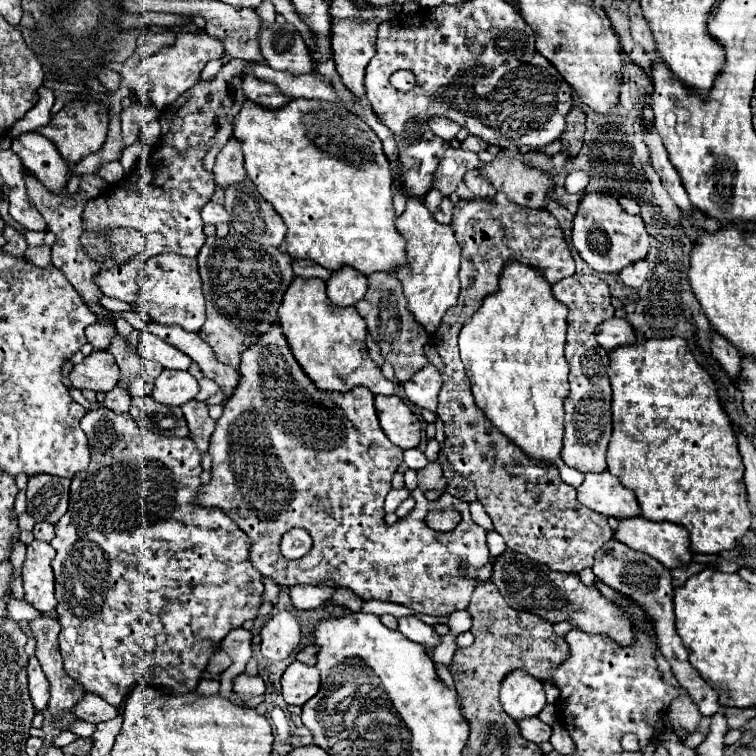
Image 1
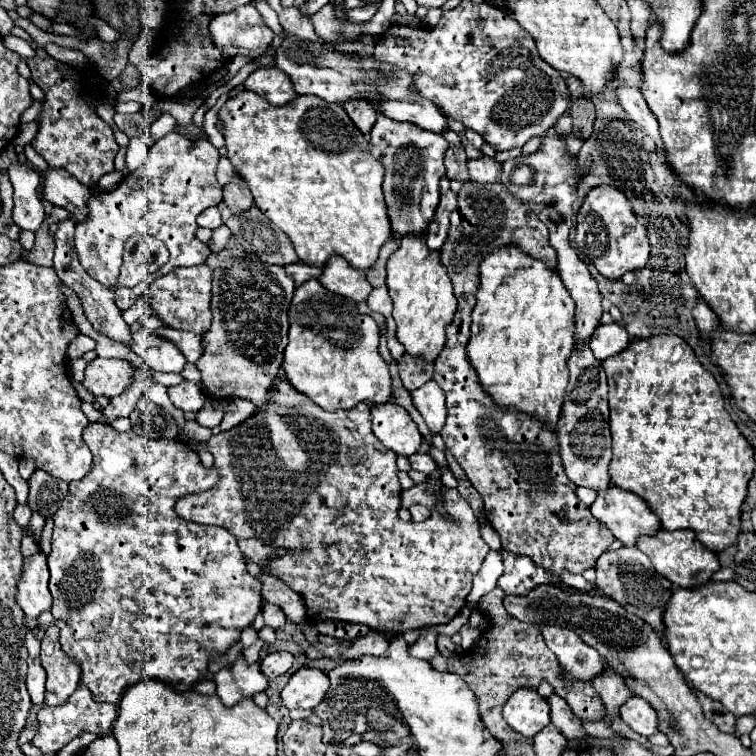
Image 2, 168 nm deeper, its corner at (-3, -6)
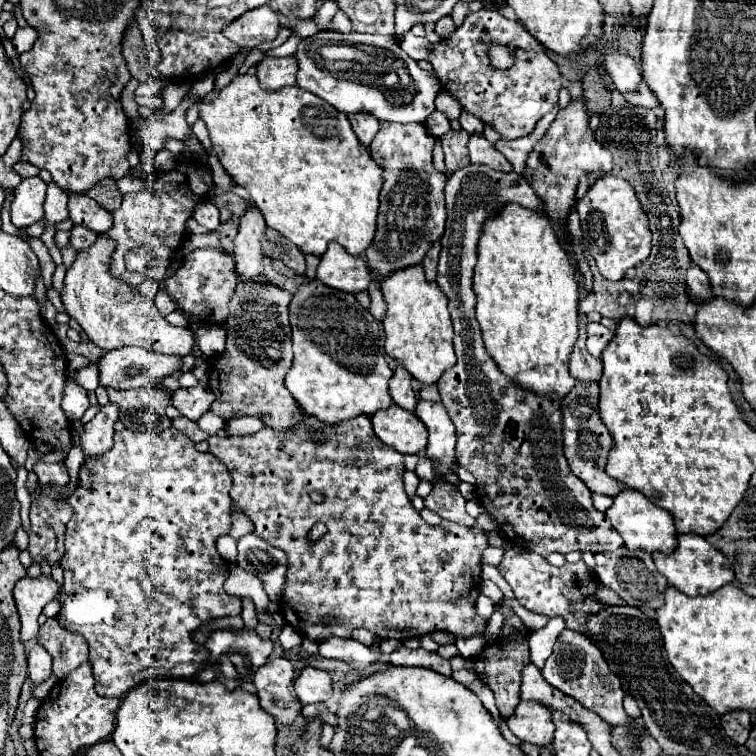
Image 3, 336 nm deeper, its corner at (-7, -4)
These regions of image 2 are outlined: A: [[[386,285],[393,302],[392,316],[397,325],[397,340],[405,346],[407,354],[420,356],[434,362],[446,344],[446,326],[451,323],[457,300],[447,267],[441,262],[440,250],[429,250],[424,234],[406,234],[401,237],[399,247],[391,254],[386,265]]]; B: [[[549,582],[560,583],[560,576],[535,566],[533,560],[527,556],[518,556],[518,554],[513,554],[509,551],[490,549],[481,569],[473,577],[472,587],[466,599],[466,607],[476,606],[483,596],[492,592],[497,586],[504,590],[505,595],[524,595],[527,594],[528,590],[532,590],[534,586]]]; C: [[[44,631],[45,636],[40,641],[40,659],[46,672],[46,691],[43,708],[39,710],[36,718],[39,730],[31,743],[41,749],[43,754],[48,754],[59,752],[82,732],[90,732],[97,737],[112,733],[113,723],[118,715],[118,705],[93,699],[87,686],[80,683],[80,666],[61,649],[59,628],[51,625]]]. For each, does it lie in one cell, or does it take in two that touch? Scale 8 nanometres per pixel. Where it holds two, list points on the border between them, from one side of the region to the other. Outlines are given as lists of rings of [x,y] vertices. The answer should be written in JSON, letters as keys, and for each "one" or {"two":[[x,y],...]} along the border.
{"A":"one","B":{"two":[[503,550],[503,570],[497,579],[498,585]]},"C":{"two":[[80,683],[65,702],[60,705],[44,705]]}}

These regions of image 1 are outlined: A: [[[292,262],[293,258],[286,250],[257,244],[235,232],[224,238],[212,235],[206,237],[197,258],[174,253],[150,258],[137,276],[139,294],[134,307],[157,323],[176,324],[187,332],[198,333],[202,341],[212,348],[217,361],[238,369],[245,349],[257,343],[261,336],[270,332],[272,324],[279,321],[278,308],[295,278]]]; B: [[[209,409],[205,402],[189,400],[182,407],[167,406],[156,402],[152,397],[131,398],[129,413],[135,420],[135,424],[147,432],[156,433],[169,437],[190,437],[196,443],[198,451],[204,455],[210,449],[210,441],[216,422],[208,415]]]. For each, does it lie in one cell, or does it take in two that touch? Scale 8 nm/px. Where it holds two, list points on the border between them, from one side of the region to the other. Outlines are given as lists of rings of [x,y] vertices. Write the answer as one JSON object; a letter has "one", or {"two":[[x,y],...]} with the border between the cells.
{"A":{"two":[[197,258],[206,317],[202,326],[196,332]]},"B":{"two":[[181,407],[180,409],[189,430],[189,436]]}}

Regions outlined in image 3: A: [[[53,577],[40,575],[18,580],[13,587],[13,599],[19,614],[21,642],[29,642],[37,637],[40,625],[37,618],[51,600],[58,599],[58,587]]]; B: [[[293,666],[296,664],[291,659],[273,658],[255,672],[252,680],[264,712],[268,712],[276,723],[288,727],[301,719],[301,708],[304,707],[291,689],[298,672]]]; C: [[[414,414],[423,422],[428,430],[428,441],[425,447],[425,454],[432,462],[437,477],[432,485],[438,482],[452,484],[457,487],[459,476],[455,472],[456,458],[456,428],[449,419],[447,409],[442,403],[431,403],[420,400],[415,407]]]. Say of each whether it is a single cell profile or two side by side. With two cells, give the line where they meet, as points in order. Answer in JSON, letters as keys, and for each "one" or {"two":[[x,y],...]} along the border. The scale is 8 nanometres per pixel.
{"A":"one","B":"one","C":"one"}

